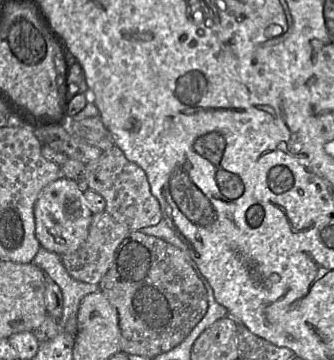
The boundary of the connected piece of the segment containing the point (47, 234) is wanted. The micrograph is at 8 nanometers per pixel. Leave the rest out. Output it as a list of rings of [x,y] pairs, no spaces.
[[[60,177],[45,186],[34,205],[35,236],[40,246],[60,256],[75,251],[86,240],[93,213],[76,181]]]

